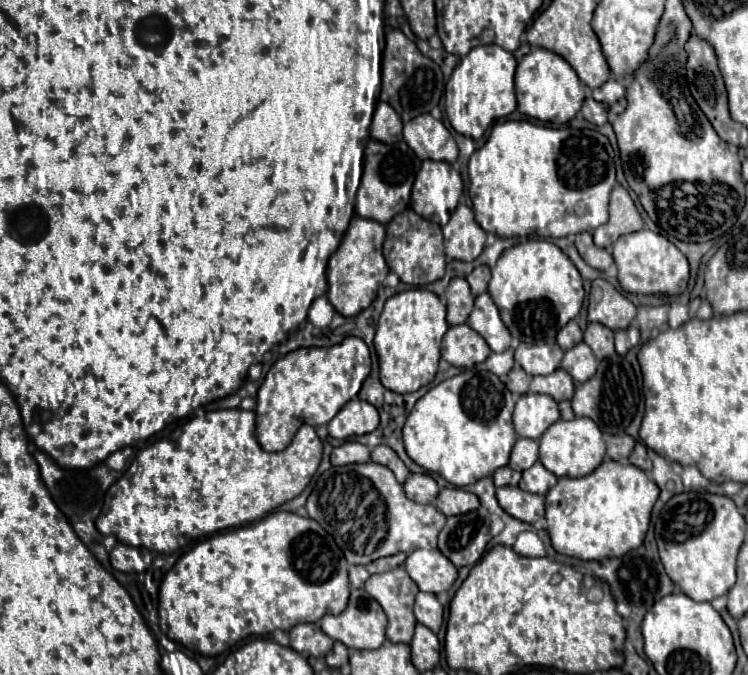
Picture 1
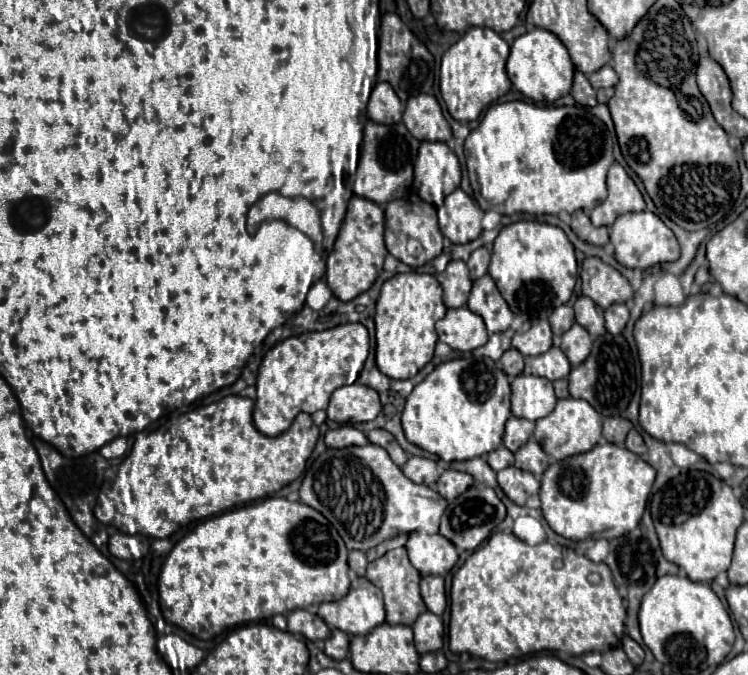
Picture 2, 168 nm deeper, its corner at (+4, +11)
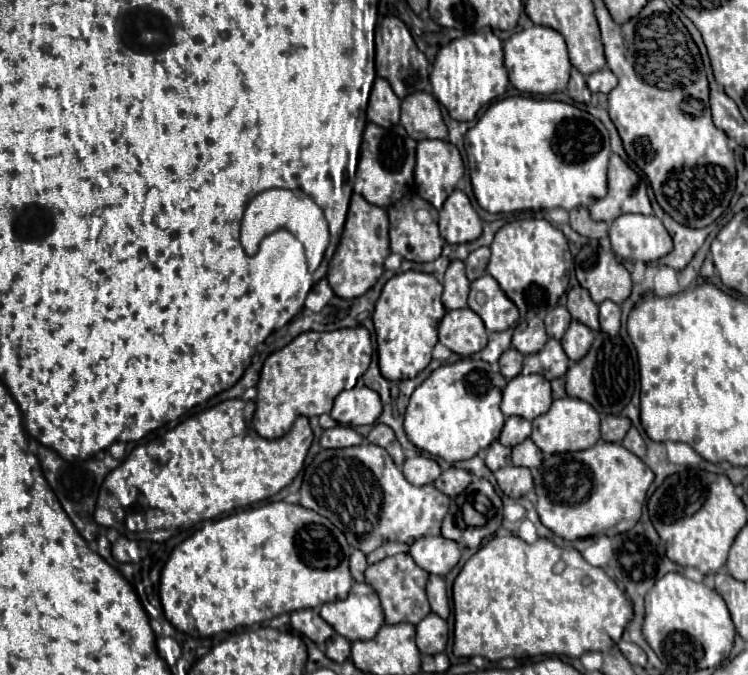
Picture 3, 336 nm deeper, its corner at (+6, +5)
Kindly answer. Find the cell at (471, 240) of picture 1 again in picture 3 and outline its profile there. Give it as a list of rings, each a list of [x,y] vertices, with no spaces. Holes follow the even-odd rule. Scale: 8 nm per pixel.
[[[453,190],[439,211],[438,226],[441,236],[449,244],[463,244],[481,236],[483,222],[471,206],[467,194]]]

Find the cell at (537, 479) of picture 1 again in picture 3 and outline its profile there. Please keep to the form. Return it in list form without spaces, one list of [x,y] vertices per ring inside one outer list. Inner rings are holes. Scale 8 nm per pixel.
[[[531,438],[525,442],[513,446],[513,464],[515,466],[525,466],[525,468],[537,468],[543,460],[543,452],[535,446]]]

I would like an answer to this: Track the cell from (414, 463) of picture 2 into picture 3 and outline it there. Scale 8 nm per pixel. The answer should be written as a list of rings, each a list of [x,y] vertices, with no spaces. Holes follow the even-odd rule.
[[[417,454],[417,456],[405,460],[403,474],[415,486],[423,486],[423,484],[435,482],[439,478],[439,474],[441,474],[441,468],[439,468],[439,464],[435,460]]]

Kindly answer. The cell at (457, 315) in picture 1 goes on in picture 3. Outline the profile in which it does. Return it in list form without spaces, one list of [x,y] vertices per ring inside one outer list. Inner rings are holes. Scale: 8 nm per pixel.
[[[453,260],[443,280],[443,306],[447,310],[465,308],[467,296],[469,296],[469,280],[465,276],[465,266],[461,260]]]

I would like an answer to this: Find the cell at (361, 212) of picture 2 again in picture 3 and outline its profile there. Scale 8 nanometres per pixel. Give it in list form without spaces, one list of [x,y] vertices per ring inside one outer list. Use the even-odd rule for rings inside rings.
[[[353,194],[341,242],[335,250],[331,264],[329,264],[327,280],[333,288],[333,292],[339,298],[363,296],[383,274],[383,262],[389,254],[391,254],[391,250],[389,250],[389,218],[387,218],[385,208],[373,206],[373,204],[365,202],[365,198],[361,198],[359,194]]]

